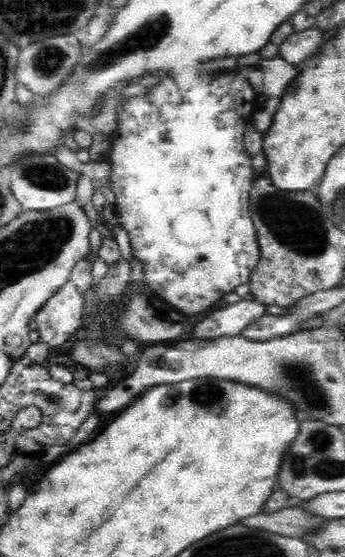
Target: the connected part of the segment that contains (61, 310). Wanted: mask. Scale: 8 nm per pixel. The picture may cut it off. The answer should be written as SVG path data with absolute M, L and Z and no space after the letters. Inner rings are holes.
M65 282L43 306L40 312L35 315L37 322L37 330L41 336L42 342L47 343L51 347L63 345L69 337L75 333L82 324L83 316L83 295L77 290L73 282Z

